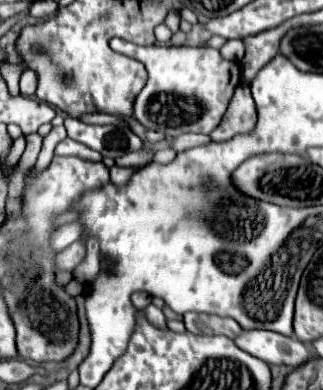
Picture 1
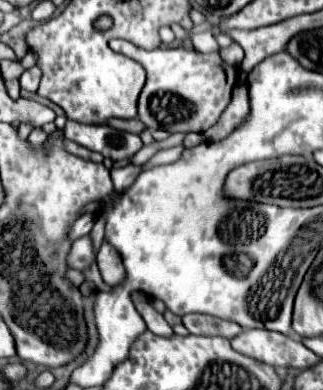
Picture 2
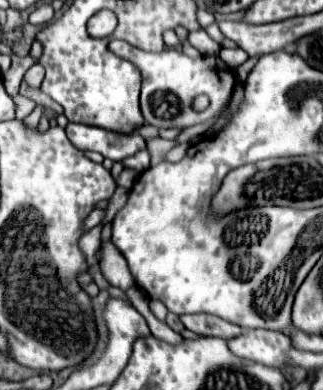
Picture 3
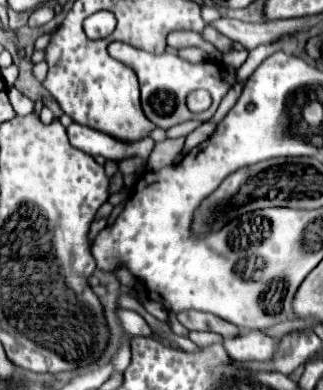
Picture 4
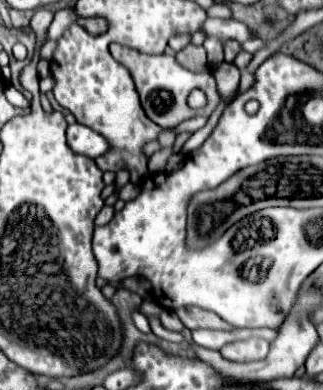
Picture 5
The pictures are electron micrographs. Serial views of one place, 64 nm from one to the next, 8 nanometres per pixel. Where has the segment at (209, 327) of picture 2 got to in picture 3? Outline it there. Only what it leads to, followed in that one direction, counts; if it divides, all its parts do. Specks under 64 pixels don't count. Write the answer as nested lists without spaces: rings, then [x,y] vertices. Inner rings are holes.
[[[186,314],[186,316],[180,316],[180,320],[188,330],[200,336],[218,336],[218,338],[230,340],[242,334],[240,326],[212,314]]]

